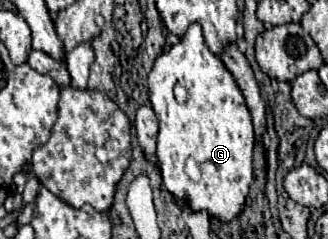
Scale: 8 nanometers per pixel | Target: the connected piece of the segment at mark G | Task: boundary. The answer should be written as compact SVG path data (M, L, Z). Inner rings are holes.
M193 23L179 43L163 51L147 77L149 101L159 119L157 157L163 187L189 205L191 211L209 211L221 221L237 217L245 205L249 183L253 181L253 123L245 97L235 77L215 55L203 37L201 25ZM177 89L183 93L177 95ZM193 157L201 179L193 181L185 173L185 161Z

